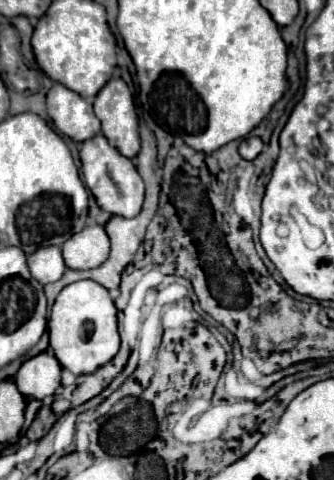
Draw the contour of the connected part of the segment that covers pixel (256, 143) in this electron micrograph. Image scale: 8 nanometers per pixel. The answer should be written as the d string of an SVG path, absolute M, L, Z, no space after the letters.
M245 138L245 140L239 144L239 154L241 154L241 158L245 158L245 160L255 160L255 158L259 156L261 148L263 148L261 138Z

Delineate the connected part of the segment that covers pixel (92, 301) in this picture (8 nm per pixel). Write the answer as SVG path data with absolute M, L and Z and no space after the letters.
M79 280L59 292L51 308L47 330L55 358L75 376L93 374L119 352L121 338L117 332L117 308L109 292L95 280Z

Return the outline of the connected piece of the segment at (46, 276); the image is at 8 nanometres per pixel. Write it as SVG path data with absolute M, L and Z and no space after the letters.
M45 246L35 250L35 254L27 258L27 266L31 270L31 276L41 284L57 282L67 270L61 256L61 248L57 246Z

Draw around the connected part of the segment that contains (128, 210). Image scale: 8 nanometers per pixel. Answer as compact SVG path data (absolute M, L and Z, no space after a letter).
M97 134L95 138L89 138L87 142L83 142L79 158L81 158L85 186L93 192L99 208L107 210L113 216L123 216L123 218L133 218L141 212L143 194L145 194L143 180L137 172L137 168L133 166L133 162L129 158L121 156L113 146L109 146L109 142L107 142L107 138L103 138L103 134Z

